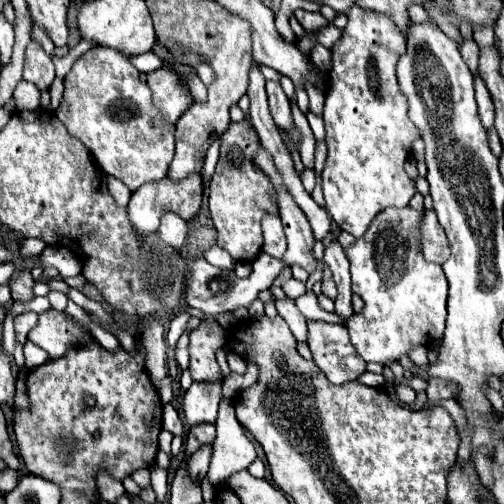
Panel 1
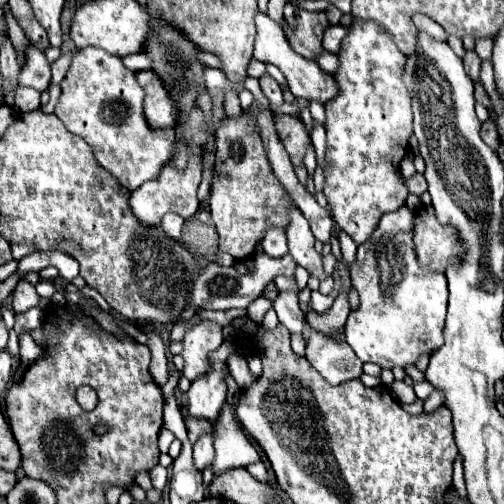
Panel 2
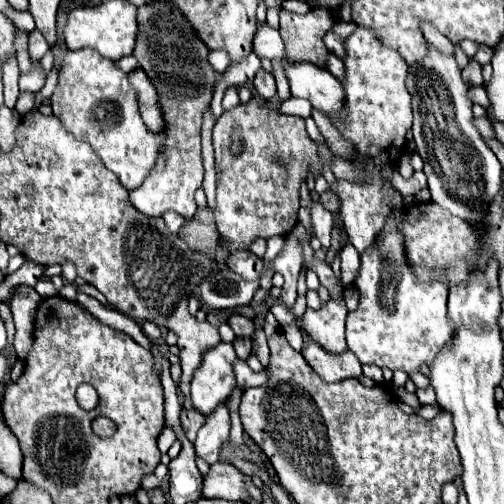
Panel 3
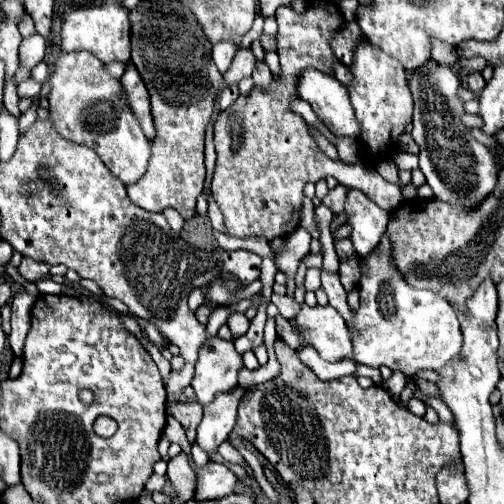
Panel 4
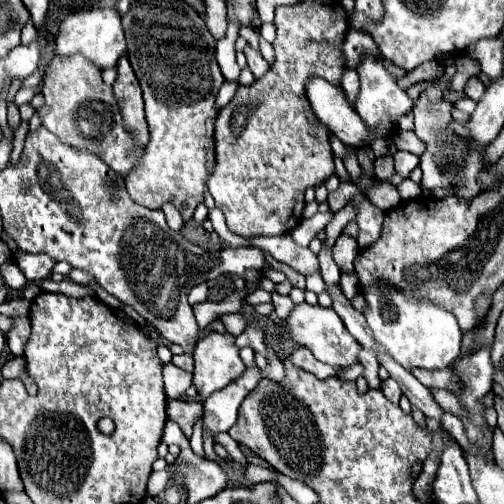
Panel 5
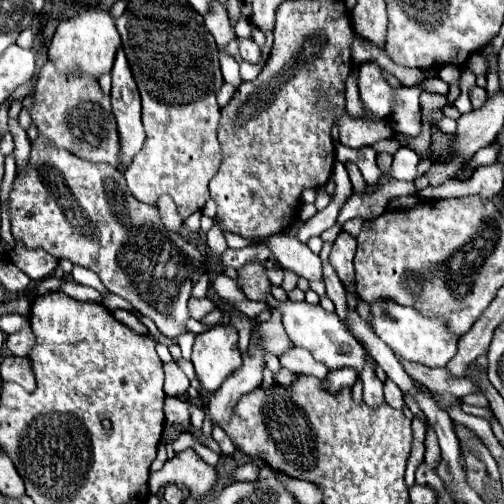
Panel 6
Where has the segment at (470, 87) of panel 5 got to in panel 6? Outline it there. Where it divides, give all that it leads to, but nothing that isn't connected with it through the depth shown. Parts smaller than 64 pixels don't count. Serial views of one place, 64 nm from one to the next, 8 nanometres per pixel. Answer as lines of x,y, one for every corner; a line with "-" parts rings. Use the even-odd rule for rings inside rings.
474,86
474,88
470,90
470,102
472,102
472,108
474,108
474,110
482,108
484,102
486,102
486,90

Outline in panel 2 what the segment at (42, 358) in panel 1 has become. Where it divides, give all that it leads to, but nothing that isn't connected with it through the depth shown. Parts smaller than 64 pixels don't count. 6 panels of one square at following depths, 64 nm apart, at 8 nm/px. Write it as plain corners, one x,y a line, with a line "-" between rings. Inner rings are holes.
24,330
20,336
18,336
18,344
20,344
20,362
24,366
30,366
42,352
42,348
32,340
32,334
30,330

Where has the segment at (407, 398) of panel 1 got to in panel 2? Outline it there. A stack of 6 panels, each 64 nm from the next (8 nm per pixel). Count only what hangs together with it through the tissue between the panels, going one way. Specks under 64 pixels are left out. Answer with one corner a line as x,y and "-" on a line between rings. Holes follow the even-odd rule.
392,382
390,384
390,390
392,390
392,394
396,396
398,402
404,402
404,404
416,402
416,394
414,394
412,386
406,386
404,382

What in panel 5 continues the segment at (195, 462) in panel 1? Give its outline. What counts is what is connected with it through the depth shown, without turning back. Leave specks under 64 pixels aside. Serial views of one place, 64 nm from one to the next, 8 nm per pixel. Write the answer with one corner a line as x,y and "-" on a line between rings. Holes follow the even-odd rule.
252,364
228,386
208,396
204,402
204,430
208,430
212,436
218,432
228,432
230,426
236,422
238,406
248,396
248,392
258,386
260,380
262,374
258,366

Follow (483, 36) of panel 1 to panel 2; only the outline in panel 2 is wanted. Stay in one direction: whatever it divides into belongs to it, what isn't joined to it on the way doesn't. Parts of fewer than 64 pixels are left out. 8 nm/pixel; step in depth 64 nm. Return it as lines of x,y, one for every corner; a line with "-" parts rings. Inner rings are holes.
490,38
476,40
476,54
480,56
480,60
490,60
490,56
492,56
492,40

